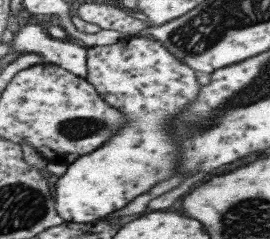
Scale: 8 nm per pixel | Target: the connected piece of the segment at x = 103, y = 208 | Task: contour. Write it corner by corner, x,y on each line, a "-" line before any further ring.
131,36
115,44
86,48
86,79
96,86
100,96
127,115
127,124
114,133
114,137
88,155
78,157
66,165
66,171
55,183
55,197
58,197
58,213
66,222
90,223
126,207
138,195
150,191
156,183
176,175
182,162
182,145
176,141
172,131
173,119
184,112
194,100
199,99
202,86
190,65
182,63
176,55
152,37

